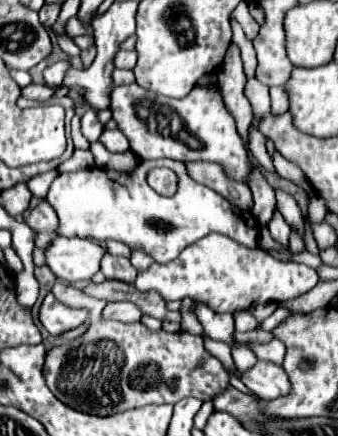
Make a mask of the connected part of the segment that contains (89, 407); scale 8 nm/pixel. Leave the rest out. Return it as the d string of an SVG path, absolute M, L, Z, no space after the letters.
M55 282L51 292L63 304L71 304L75 308L87 308L91 316L91 326L87 328L85 334L81 334L79 338L67 344L51 348L45 356L43 376L47 376L47 386L67 406L87 414L109 416L111 412L123 412L123 410L131 410L147 404L175 404L187 396L193 396L199 400L211 400L215 394L227 388L229 372L225 372L221 362L203 348L201 336L193 336L187 332L175 332L175 334L151 332L141 322L123 324L117 320L107 320L103 318L105 304L101 300L87 298L83 290L63 282Z

